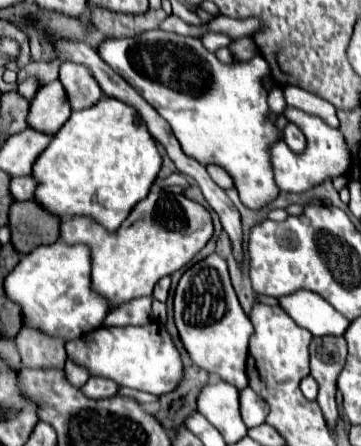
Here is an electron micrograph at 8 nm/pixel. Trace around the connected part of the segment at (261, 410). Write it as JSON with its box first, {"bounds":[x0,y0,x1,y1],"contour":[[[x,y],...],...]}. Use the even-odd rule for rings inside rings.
{"bounds":[240,387,268,427],"contour":[[[250,387],[240,389],[240,413],[246,427],[262,425],[268,415],[268,403],[260,395],[256,395]]]}

